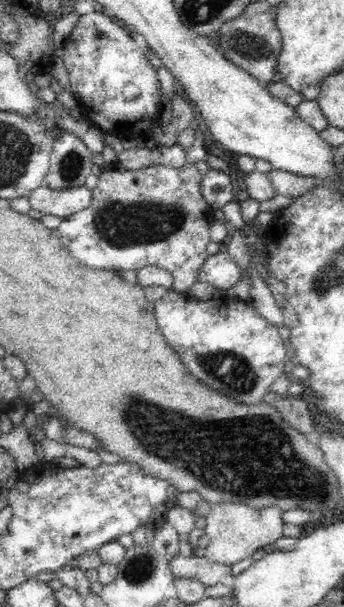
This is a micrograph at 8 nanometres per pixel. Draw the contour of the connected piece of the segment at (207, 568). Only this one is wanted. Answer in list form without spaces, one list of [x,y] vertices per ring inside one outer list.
[[[176,554],[176,558],[169,565],[174,574],[174,580],[193,579],[204,587],[214,586],[223,576],[232,575],[230,566],[218,564],[205,557],[188,556],[186,558],[182,554]]]

